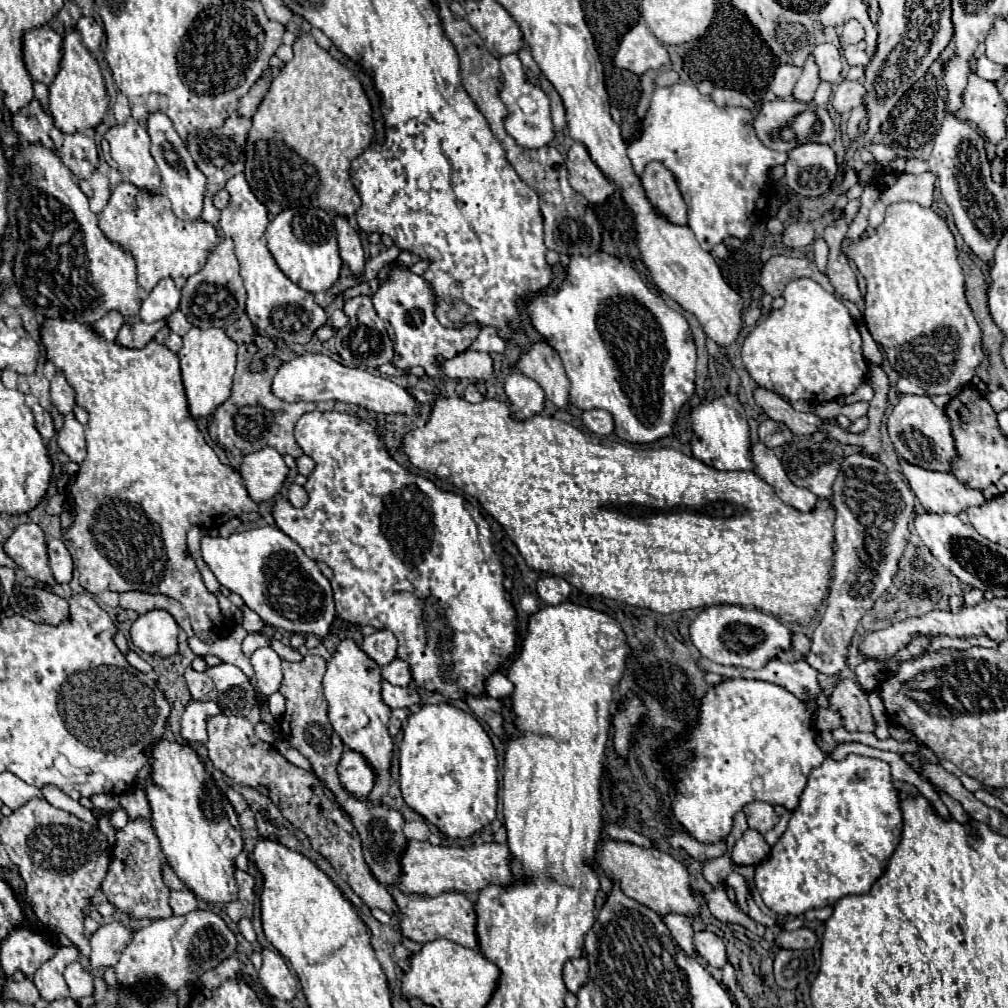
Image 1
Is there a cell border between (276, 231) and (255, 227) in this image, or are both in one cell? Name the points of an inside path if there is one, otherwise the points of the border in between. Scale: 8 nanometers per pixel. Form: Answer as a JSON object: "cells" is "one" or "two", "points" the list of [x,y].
{"cells":"two","points":[[271,217],[269,225],[265,230],[269,252],[273,255],[277,266],[279,266],[283,274],[291,282],[295,282],[303,290],[314,295]]}

